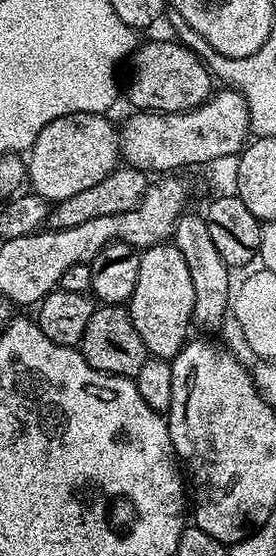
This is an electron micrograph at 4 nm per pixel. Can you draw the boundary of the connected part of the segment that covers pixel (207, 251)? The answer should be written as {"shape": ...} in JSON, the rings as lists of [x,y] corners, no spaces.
{"shape":[[[184,212],[177,220],[175,232],[173,235],[173,244],[181,252],[181,256],[185,256],[185,265],[189,268],[189,276],[193,276],[193,300],[195,307],[193,308],[193,322],[196,327],[200,326],[203,330],[215,330],[223,322],[223,317],[228,317],[229,307],[233,302],[233,282],[231,286],[232,271],[225,264],[225,260],[221,260],[221,252],[217,252],[217,247],[213,245],[213,236],[209,236],[209,228],[207,227],[206,217],[202,213],[191,214],[192,212]]]}

